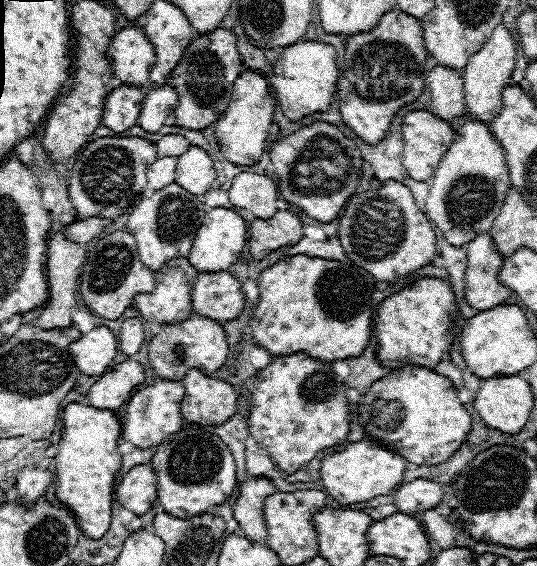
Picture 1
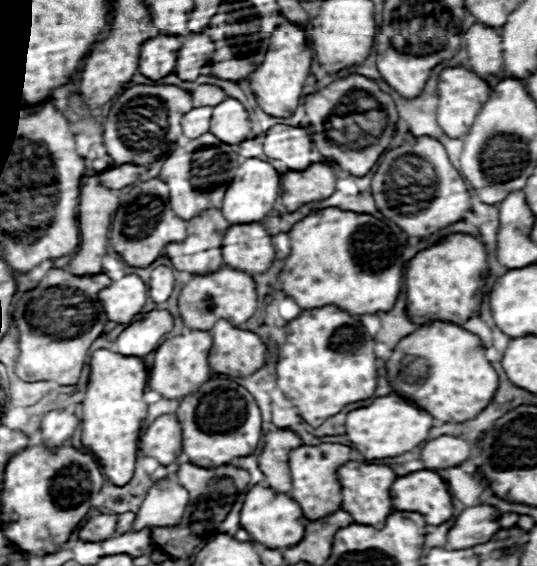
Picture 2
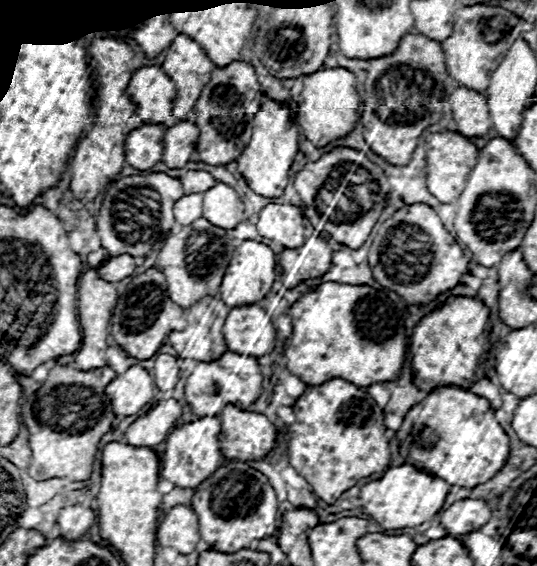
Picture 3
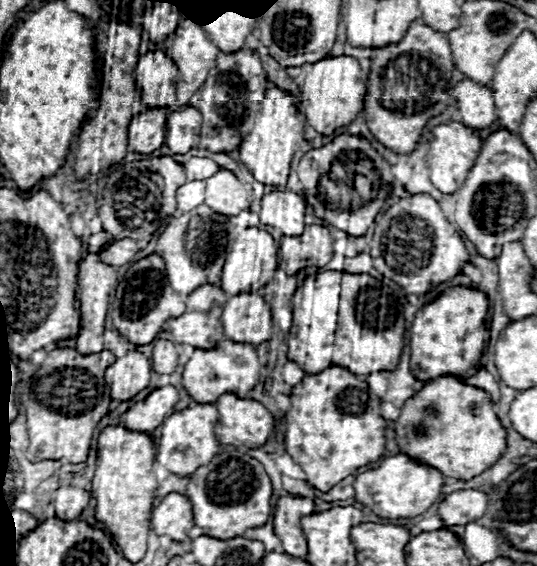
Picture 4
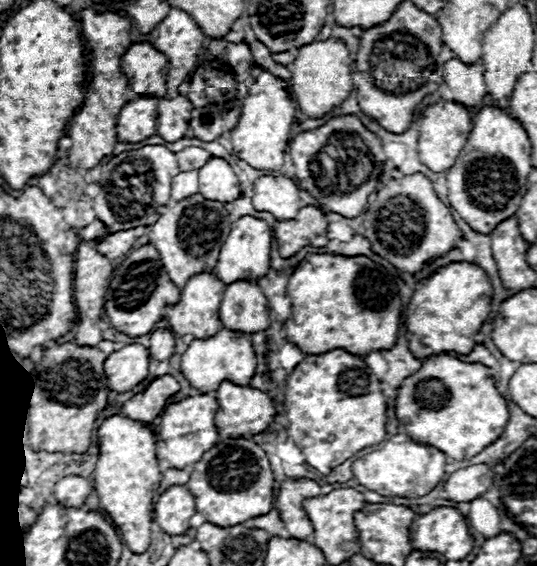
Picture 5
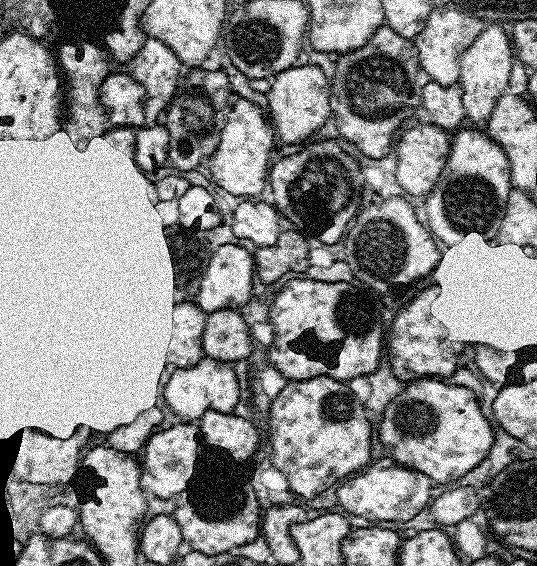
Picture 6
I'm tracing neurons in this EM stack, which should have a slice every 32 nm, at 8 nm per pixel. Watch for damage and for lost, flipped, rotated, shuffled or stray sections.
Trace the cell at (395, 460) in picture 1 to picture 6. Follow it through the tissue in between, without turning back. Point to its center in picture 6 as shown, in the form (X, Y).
(390, 492)

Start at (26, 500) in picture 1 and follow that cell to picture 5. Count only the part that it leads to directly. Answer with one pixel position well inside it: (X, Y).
(74, 490)

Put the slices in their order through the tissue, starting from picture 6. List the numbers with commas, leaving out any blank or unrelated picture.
6, 5, 4, 3, 2, 1

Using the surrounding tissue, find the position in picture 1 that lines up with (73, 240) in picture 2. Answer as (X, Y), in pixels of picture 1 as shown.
(42, 294)

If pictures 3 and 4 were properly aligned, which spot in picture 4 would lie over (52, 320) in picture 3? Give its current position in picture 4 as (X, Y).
(51, 302)

